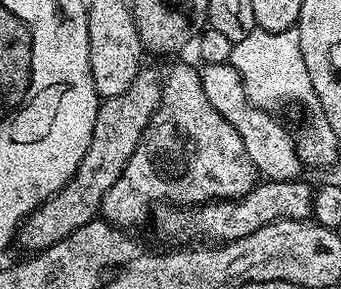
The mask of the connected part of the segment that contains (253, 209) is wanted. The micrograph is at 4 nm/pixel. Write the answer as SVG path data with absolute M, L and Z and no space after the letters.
M303 178L289 182L263 180L256 183L249 194L235 200L211 200L208 204L194 206L162 203L153 212L155 232L163 240L187 240L190 236L200 236L203 242L226 242L245 238L245 234L253 234L253 230L261 230L261 226L278 220L310 220L315 188L305 181Z

